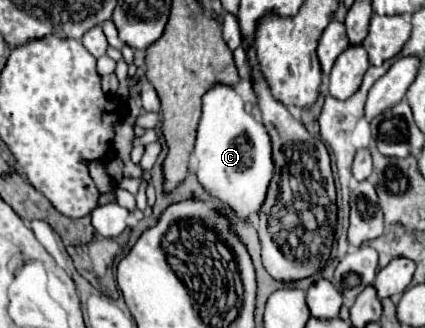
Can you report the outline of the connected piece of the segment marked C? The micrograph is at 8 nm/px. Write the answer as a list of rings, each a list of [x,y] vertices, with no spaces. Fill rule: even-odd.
[[[217,84],[203,96],[203,114],[195,142],[197,180],[203,190],[233,210],[239,218],[257,224],[257,214],[275,176],[269,132],[243,108],[243,98],[231,86]]]

